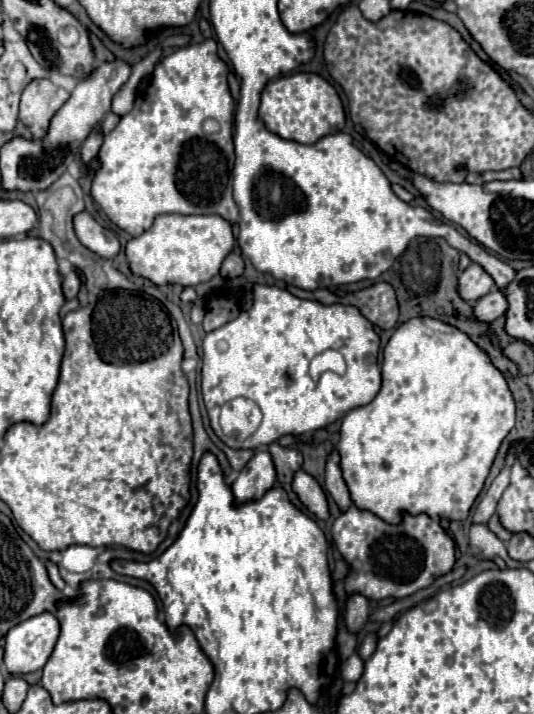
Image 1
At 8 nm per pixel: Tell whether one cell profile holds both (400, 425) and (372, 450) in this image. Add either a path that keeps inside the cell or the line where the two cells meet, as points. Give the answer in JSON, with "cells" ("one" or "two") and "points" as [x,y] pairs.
{"cells":"one","points":[[380,447]]}

